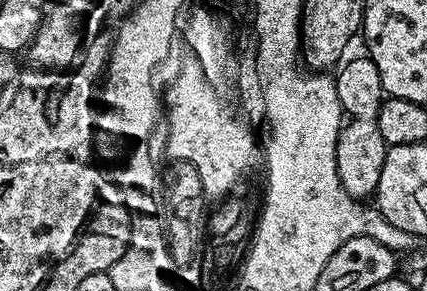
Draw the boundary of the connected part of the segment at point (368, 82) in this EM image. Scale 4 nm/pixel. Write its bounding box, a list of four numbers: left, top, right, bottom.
[335,57,387,200]

